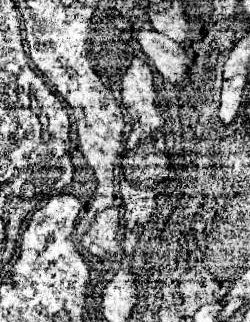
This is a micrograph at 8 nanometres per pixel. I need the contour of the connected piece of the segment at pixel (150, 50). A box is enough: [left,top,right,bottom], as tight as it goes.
[136,29,190,85]

